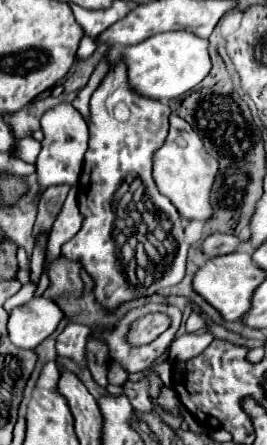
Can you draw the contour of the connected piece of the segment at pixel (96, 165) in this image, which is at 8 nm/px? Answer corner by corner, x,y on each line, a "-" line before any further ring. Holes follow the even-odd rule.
118,64
106,78
104,82
96,88
96,92
90,98
90,148
84,158
84,168
80,174
80,184
78,184
78,208
82,214
82,228
78,234
68,240
62,246
62,256
66,260
78,262
86,274
94,282
94,298
98,304
106,306
110,312
114,312
120,304
144,296
156,294
160,288
168,288
178,284
184,278
186,272
186,256
190,244
186,242
184,236
184,226
182,226
182,216
174,208
174,204
162,196
152,180
152,154
160,144
164,142
168,134
168,116
170,108
158,100
150,100
144,96
138,96
136,92
130,90
124,74
124,64
-
128,172
136,172
136,176
142,180
146,186
148,198
160,208
160,212
168,212
168,220
172,220
172,234
176,236
176,260
168,264
168,272
156,280
156,284
148,284
148,288
132,288
128,280
124,280
124,272
120,272
120,258
118,258
118,248
116,248
115,238
112,235
114,227
114,206
115,193
122,180
128,176

